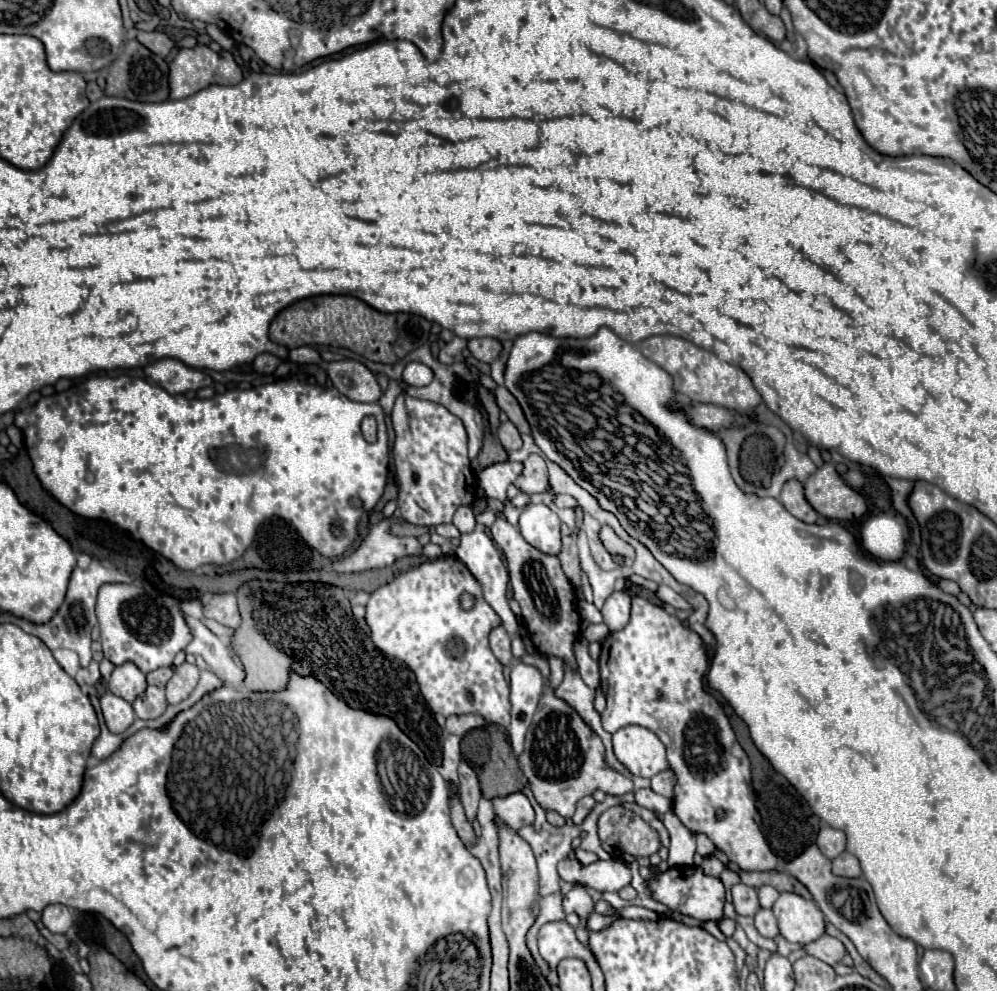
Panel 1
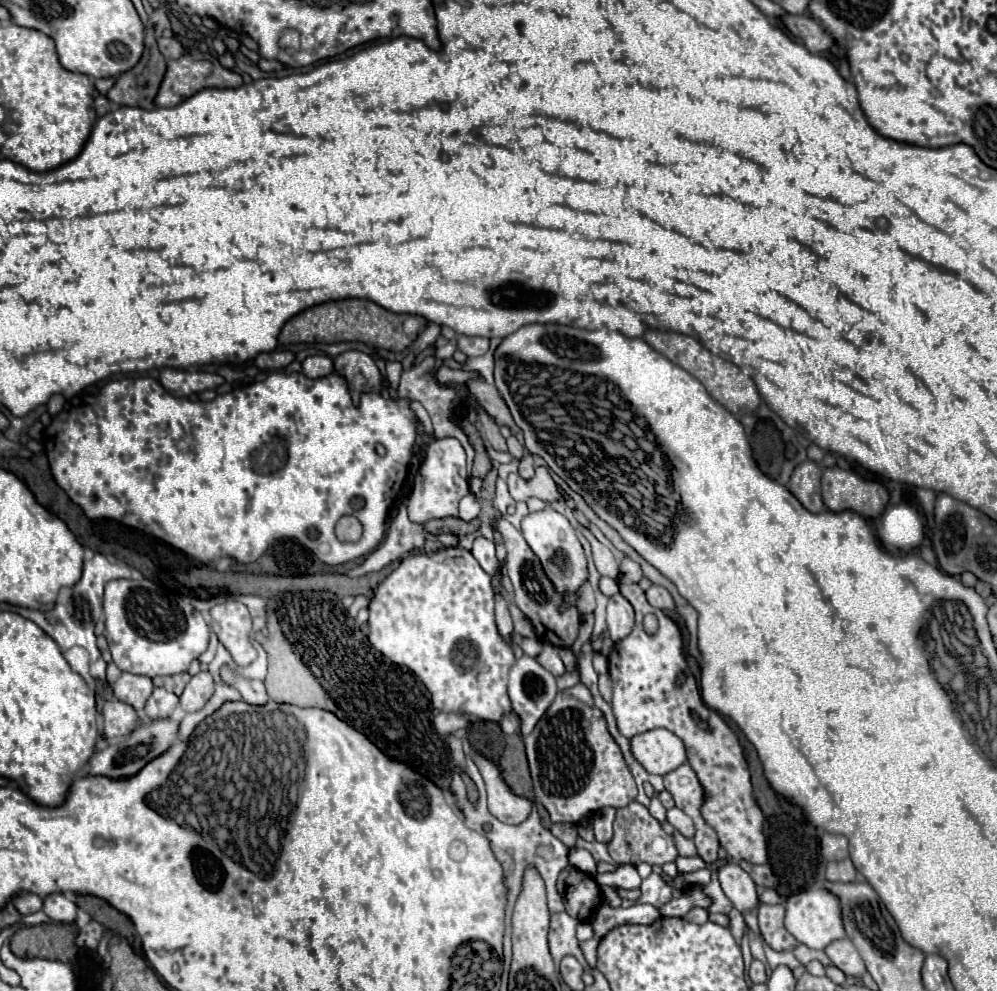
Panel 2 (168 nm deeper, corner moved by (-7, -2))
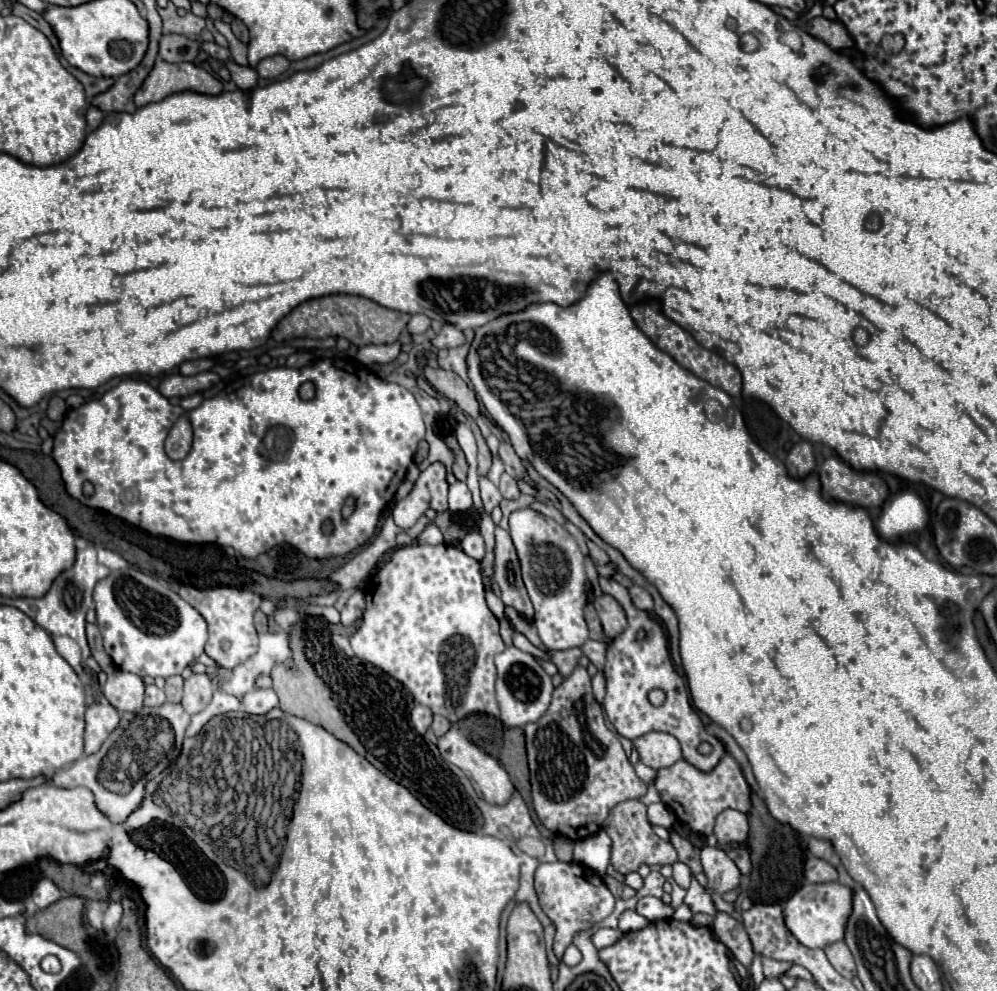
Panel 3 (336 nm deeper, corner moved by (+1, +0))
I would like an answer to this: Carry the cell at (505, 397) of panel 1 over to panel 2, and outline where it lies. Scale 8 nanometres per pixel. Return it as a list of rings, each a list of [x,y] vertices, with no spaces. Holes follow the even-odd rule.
[[[470,379],[466,383],[466,387],[498,425],[506,425],[512,431],[512,435],[516,435],[522,441],[522,433],[516,427],[516,423],[512,421],[512,415],[508,413],[508,407],[504,405],[504,399],[500,397],[500,393],[496,393],[494,385],[488,385],[488,383],[478,381],[478,379]]]

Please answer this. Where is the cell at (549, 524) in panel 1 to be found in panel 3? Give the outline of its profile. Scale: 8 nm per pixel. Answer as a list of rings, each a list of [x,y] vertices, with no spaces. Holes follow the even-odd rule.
[[[528,507],[510,515],[510,535],[522,563],[522,577],[528,595],[534,603],[534,625],[542,643],[548,649],[582,647],[582,643],[588,639],[588,627],[584,621],[588,589],[584,555],[580,547],[560,523]]]

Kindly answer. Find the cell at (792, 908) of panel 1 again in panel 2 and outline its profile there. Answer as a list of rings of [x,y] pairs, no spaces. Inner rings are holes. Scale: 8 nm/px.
[[[816,887],[810,891],[802,891],[796,895],[790,895],[786,899],[786,929],[796,937],[798,943],[812,947],[812,949],[826,949],[832,941],[844,939],[844,927],[842,927],[842,907],[840,899],[830,893],[824,887]]]

